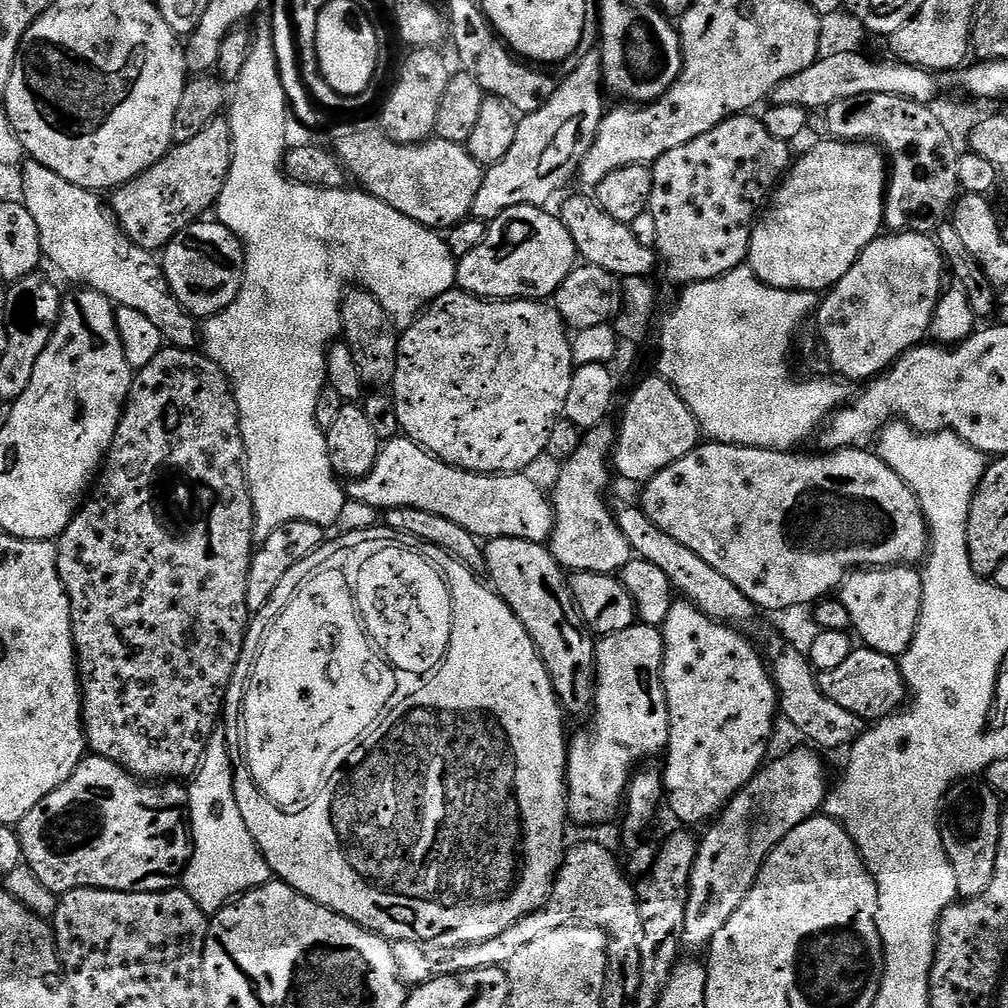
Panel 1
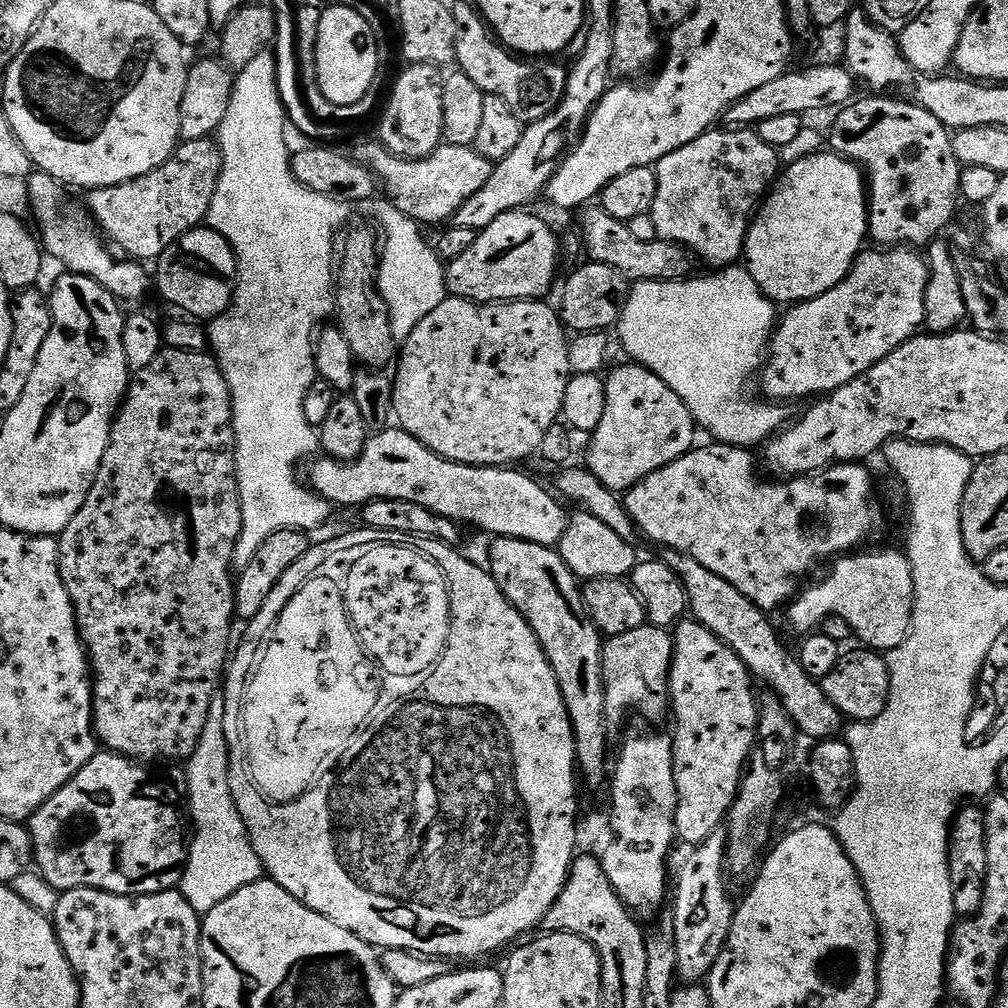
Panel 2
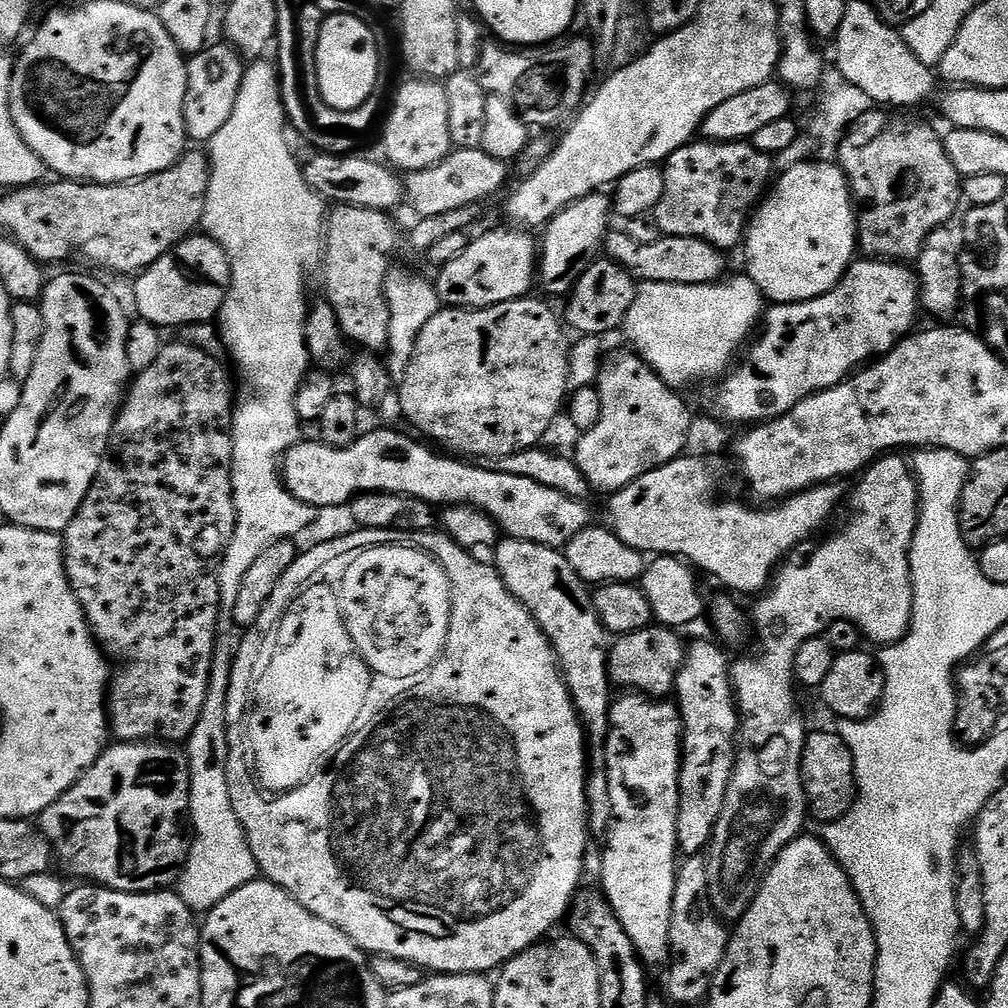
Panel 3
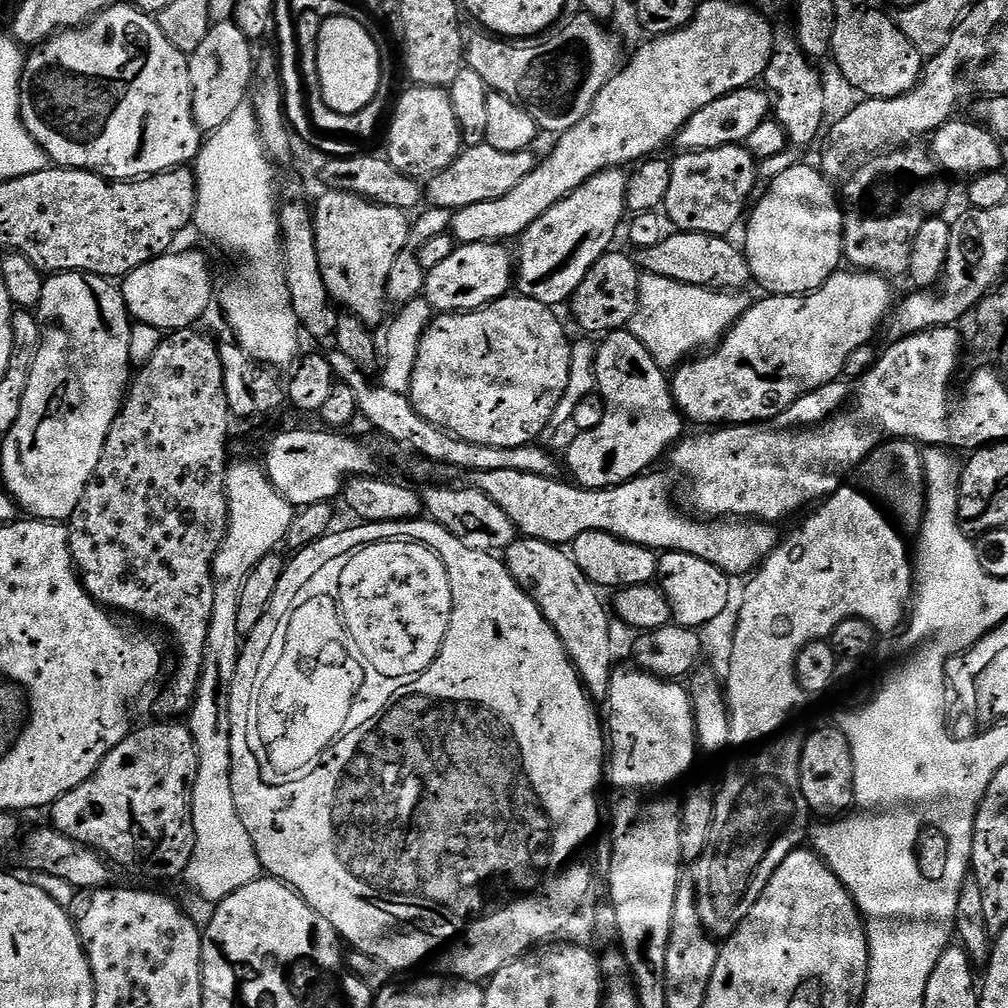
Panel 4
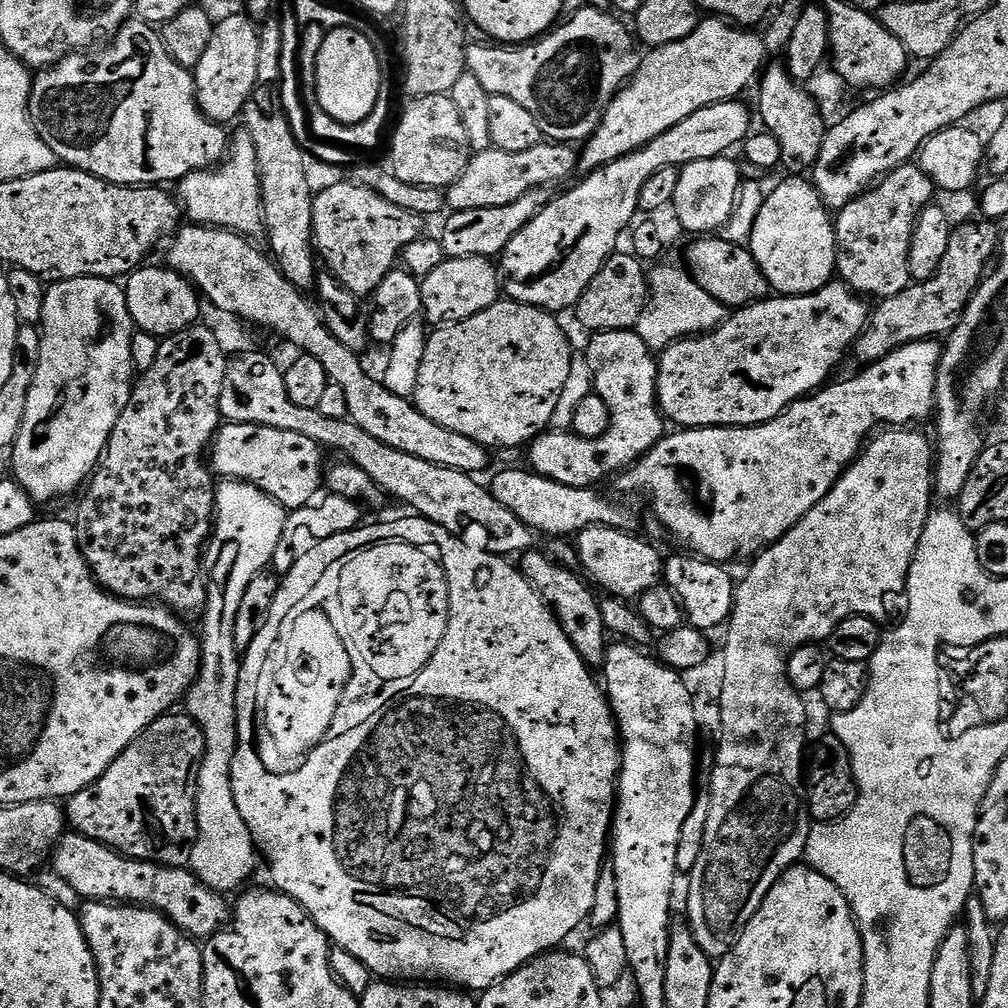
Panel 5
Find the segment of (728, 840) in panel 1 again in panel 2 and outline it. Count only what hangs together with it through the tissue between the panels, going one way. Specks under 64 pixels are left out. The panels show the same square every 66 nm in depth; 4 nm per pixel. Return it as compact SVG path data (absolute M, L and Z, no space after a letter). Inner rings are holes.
M723 831L710 834L706 842L695 845L688 861L680 868L680 877L675 877L676 906L671 921L676 938L676 975L684 982L703 981L710 973L714 962L728 945L728 935L734 915L734 900L728 897L726 877L727 835Z

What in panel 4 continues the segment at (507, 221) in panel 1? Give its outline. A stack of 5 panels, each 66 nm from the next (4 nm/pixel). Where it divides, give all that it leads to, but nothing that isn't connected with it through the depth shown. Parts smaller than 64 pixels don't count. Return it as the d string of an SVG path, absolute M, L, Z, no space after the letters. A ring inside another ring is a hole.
M503 243L461 244L424 277L424 295L428 307L440 314L473 312L509 295L514 284L514 256Z

